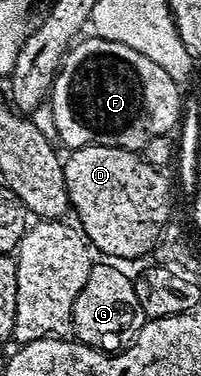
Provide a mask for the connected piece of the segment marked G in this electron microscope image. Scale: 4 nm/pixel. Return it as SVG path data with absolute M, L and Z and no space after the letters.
M110 261L95 262L88 273L88 281L76 297L72 335L75 340L97 351L117 353L125 351L142 328L144 316L138 306L134 279Z

